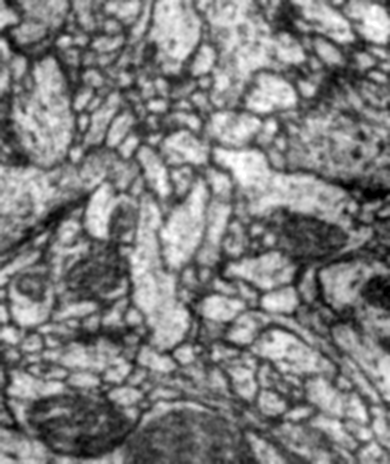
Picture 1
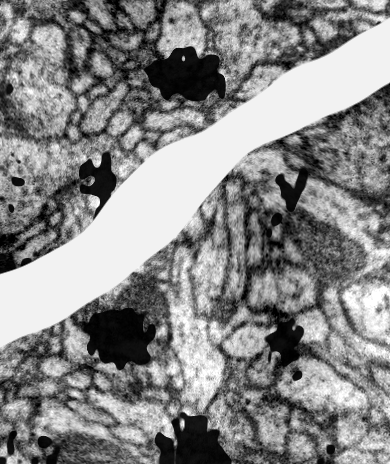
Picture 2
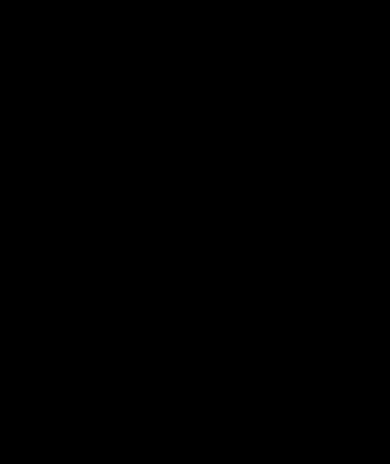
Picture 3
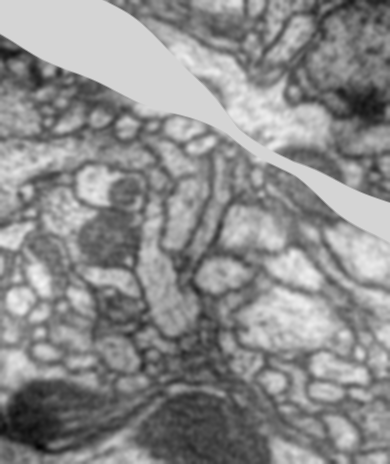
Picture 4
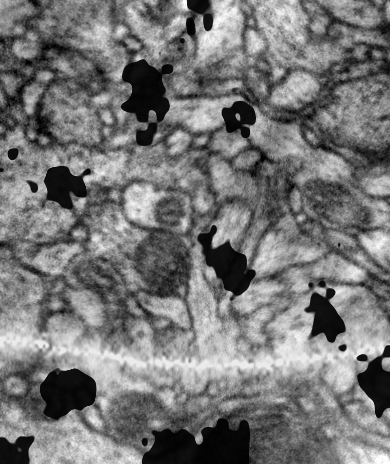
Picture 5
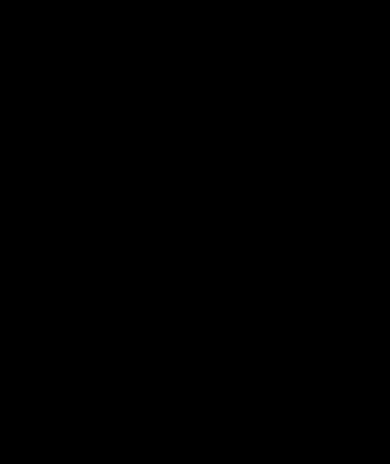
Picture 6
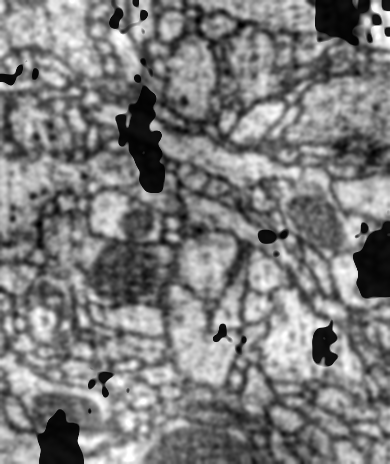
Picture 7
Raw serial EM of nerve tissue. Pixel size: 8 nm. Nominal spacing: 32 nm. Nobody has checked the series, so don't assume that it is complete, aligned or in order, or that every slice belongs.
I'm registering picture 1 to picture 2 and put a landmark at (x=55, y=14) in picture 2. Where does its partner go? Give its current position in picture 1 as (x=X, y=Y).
(x=48, y=46)

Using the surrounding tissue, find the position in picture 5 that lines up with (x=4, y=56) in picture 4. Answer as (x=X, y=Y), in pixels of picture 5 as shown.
(x=70, y=54)

